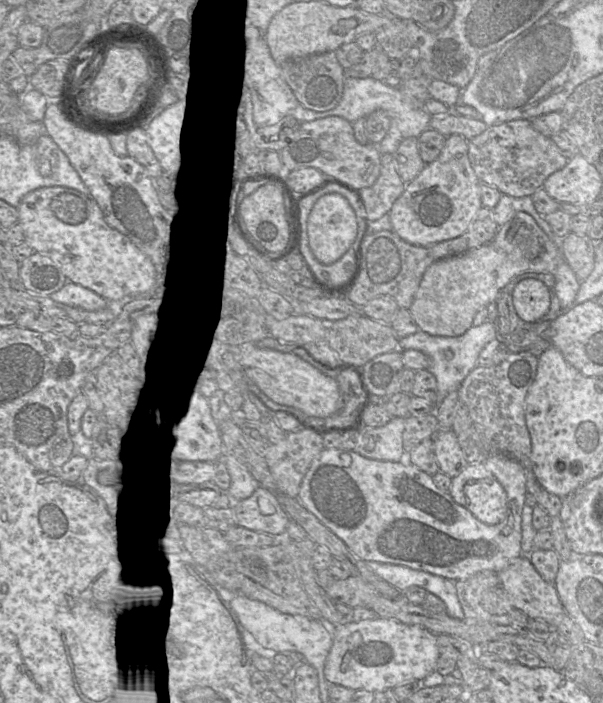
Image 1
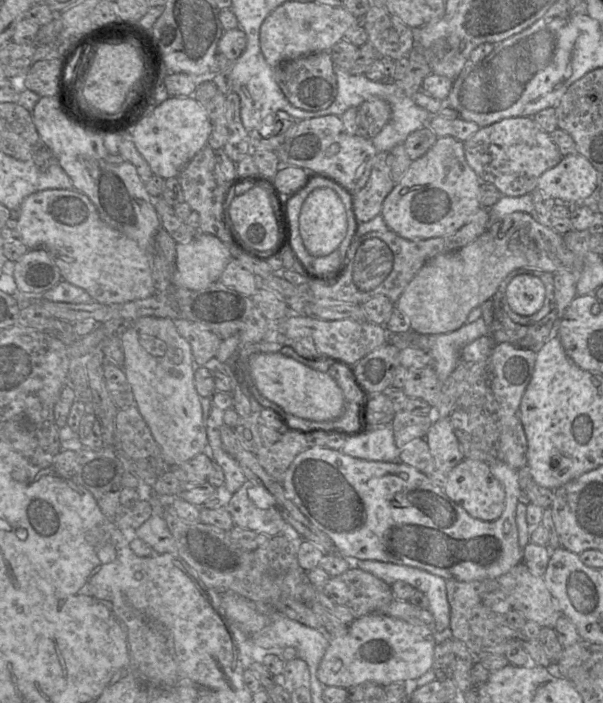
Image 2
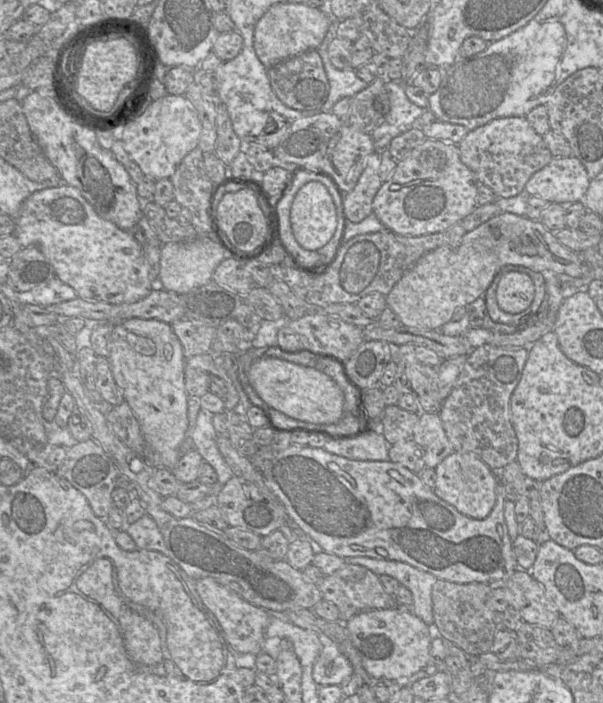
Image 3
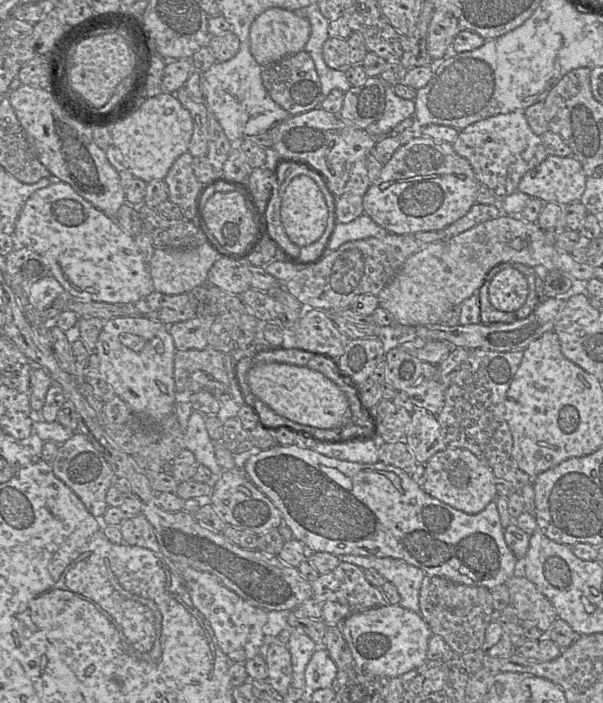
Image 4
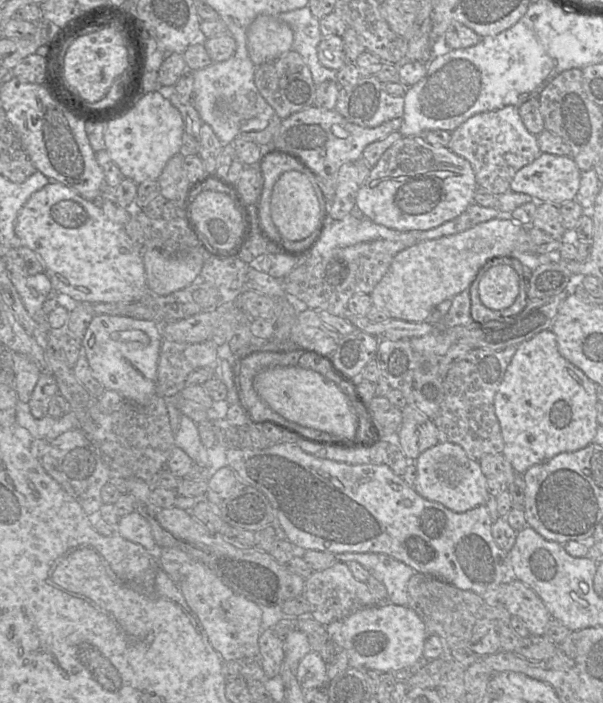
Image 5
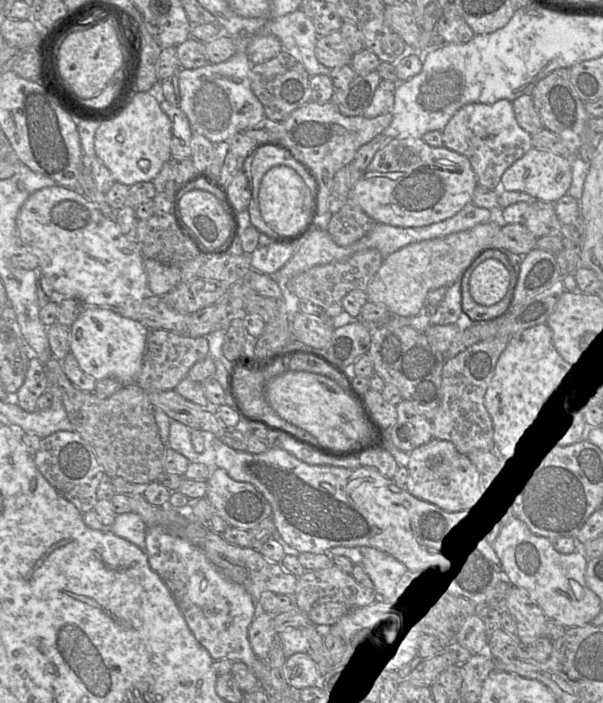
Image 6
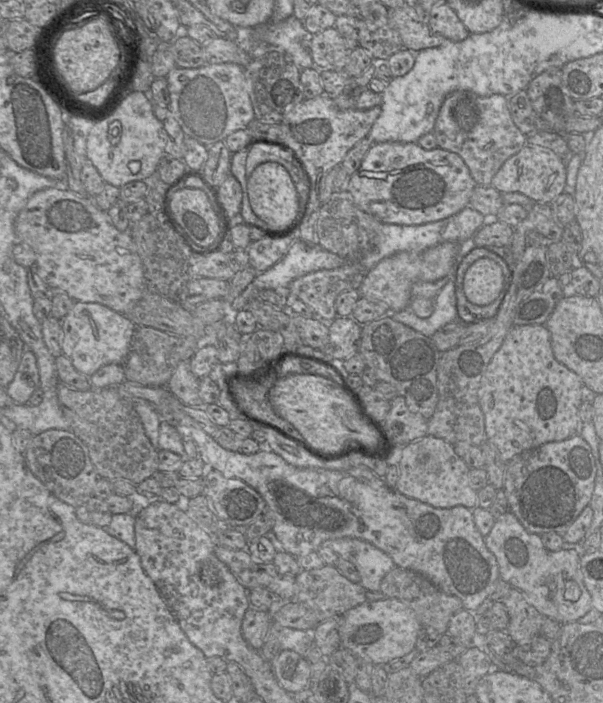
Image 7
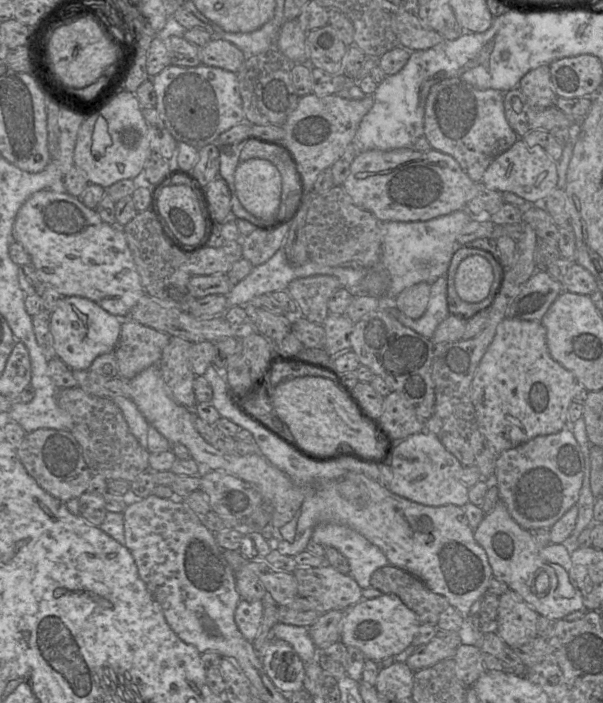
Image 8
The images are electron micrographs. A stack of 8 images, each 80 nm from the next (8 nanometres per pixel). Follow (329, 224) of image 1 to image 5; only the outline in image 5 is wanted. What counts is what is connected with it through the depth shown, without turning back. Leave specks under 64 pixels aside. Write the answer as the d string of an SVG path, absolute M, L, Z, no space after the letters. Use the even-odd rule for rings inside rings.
M298 171L283 173L272 189L270 200L271 218L276 228L289 241L301 241L322 227L322 211L316 192L309 178Z

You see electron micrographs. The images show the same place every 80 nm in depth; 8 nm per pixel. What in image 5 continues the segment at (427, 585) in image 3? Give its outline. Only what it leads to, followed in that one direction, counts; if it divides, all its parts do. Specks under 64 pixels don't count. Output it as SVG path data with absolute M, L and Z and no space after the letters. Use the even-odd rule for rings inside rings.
M345 552L335 554L338 561L356 561L380 581L387 590L387 603L400 606L408 605L407 584L416 573L405 563L381 553Z

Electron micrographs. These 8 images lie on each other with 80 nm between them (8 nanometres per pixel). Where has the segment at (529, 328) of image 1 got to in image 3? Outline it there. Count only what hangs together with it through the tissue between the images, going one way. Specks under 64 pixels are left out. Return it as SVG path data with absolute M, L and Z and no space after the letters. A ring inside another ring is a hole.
M506 265L494 277L485 295L486 316L483 327L498 333L510 334L517 330L533 324L541 313L541 304L546 297L546 283L542 273L533 271L524 266ZM509 271L518 271L531 277L535 285L535 297L531 305L523 312L510 314L503 311L496 299L496 289L501 276Z

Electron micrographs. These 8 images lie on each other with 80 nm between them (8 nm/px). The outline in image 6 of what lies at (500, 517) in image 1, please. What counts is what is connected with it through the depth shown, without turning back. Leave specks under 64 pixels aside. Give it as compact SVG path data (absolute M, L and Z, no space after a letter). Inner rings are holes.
M432 439L409 453L406 466L408 478L405 490L412 496L434 504L445 511L455 511L466 507L482 506L482 492L478 488L479 471L469 458L461 454L449 441Z

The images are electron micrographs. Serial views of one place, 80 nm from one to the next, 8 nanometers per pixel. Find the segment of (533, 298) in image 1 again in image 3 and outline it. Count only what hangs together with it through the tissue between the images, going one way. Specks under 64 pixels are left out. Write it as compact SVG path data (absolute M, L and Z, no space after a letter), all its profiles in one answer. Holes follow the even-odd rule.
M518 271L504 273L497 285L496 299L499 307L510 314L525 311L535 297L535 285L531 277Z

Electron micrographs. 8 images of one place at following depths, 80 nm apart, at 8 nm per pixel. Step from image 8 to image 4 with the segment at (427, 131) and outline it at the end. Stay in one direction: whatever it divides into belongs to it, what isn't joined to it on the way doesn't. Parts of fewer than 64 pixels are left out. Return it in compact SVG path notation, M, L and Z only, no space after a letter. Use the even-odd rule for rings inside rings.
M523 111L477 121L459 132L452 146L458 155L470 163L479 183L497 197L517 191L523 175L548 156L540 136L531 130Z

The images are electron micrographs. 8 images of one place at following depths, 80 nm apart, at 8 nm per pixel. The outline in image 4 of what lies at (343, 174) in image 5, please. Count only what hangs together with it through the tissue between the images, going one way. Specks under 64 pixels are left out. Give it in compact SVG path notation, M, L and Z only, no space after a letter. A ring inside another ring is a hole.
M365 157L351 169L343 193L334 197L336 223L351 222L364 213L363 198L371 184Z

